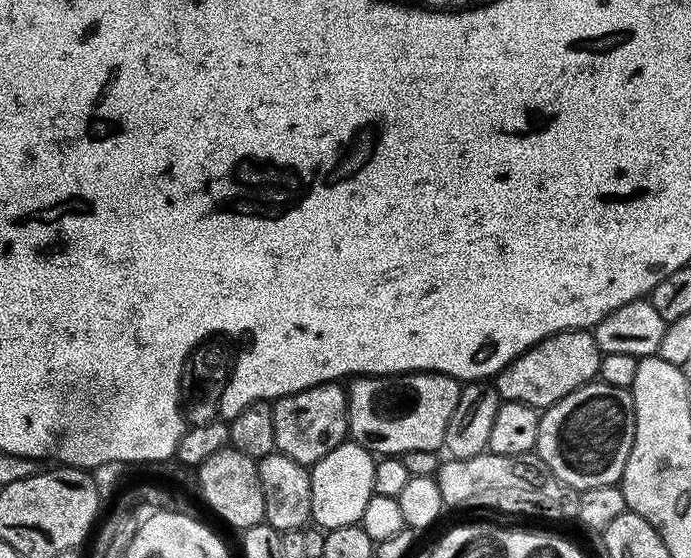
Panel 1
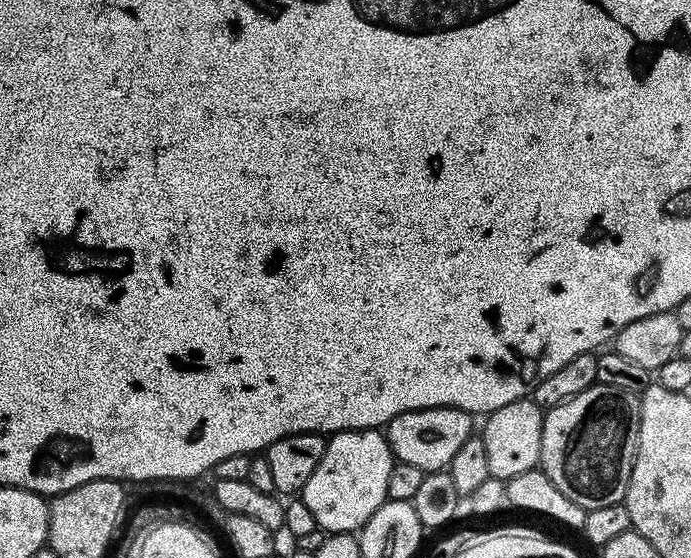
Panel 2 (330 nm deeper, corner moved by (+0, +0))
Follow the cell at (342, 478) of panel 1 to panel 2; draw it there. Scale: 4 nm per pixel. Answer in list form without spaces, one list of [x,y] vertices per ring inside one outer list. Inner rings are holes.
[[[362,428],[358,432],[335,433],[302,493],[304,504],[310,506],[310,514],[314,514],[316,526],[328,534],[363,528],[388,499],[386,482],[390,482],[393,463],[392,447],[383,431]]]

